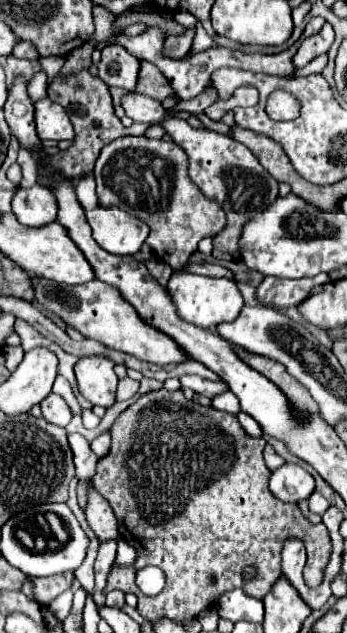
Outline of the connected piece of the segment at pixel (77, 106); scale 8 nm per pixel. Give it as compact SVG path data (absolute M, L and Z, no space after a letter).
M80 69L68 77L62 77L58 73L48 87L48 97L54 103L60 103L68 111L70 121L72 121L74 131L76 131L76 139L74 139L72 147L46 159L48 165L62 169L62 173L66 173L68 177L80 177L80 175L92 171L94 161L98 159L98 153L104 145L108 145L114 139L124 137L124 135L142 135L148 129L148 125L142 125L142 123L132 125L132 127L124 127L120 123L120 119L114 115L112 95L110 95L106 83L100 81L100 77L94 77L88 69Z

